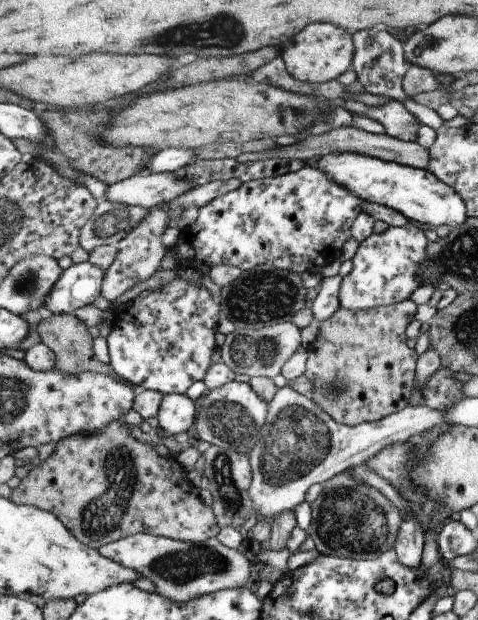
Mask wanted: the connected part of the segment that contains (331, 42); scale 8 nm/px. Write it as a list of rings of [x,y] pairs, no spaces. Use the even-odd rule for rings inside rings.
[[[315,23],[309,25],[309,29],[301,31],[297,37],[293,37],[293,41],[285,45],[280,55],[286,61],[289,73],[293,77],[302,82],[322,84],[341,77],[345,69],[349,69],[353,52],[351,35],[345,29],[329,23]]]

